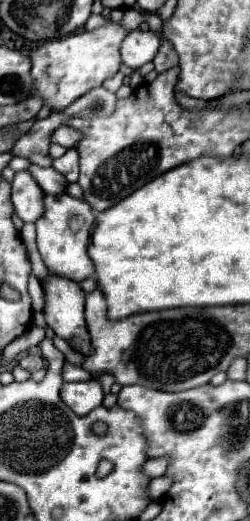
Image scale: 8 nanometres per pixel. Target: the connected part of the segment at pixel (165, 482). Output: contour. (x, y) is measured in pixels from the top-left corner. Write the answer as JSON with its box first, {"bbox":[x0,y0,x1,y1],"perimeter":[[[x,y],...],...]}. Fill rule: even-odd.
{"bbox":[148,475,172,501],"perimeter":[[[162,475],[162,477],[158,477],[158,479],[152,479],[152,481],[150,481],[148,495],[150,495],[150,499],[158,501],[160,497],[164,497],[164,495],[168,493],[168,489],[170,489],[170,487],[172,487],[172,479],[170,479],[170,477],[166,477],[166,475]]]}

